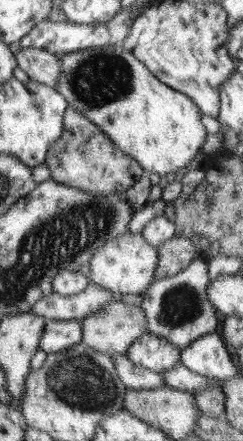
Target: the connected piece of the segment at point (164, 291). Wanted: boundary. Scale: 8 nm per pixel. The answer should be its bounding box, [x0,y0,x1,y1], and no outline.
[141,258,216,348]

